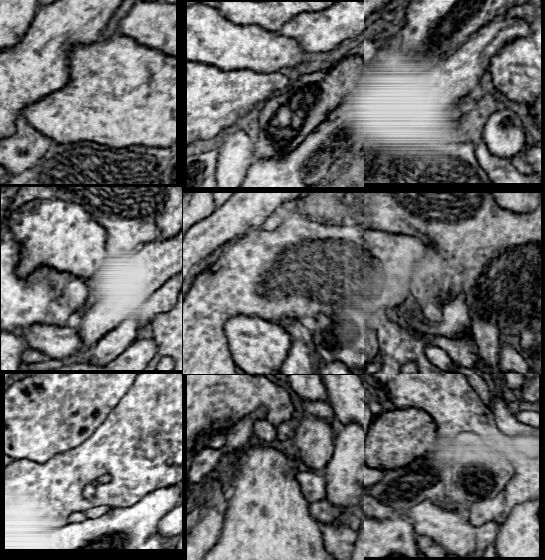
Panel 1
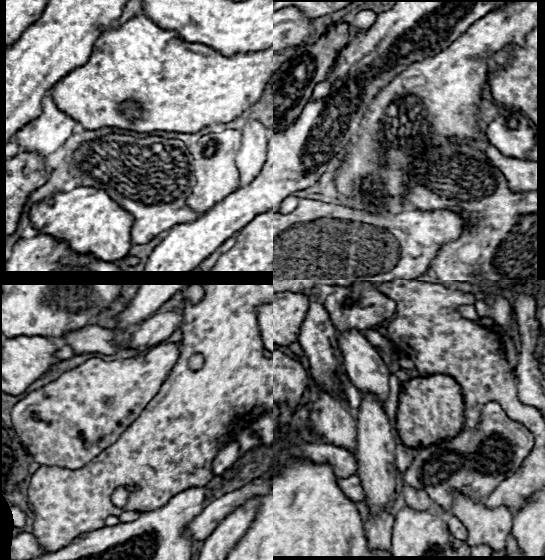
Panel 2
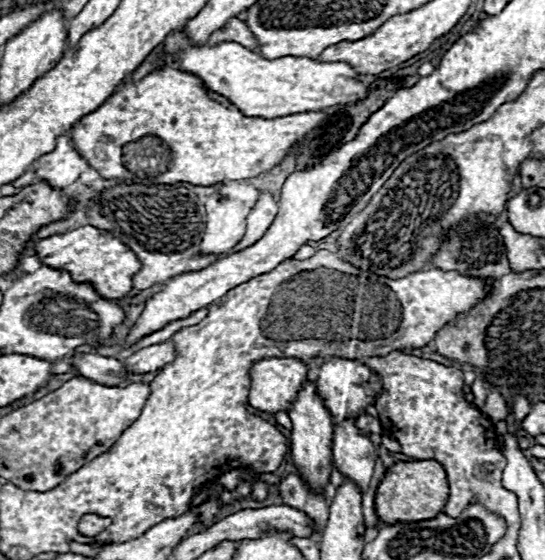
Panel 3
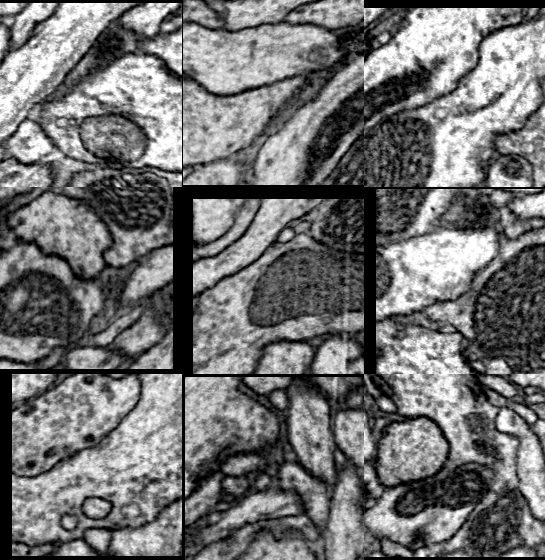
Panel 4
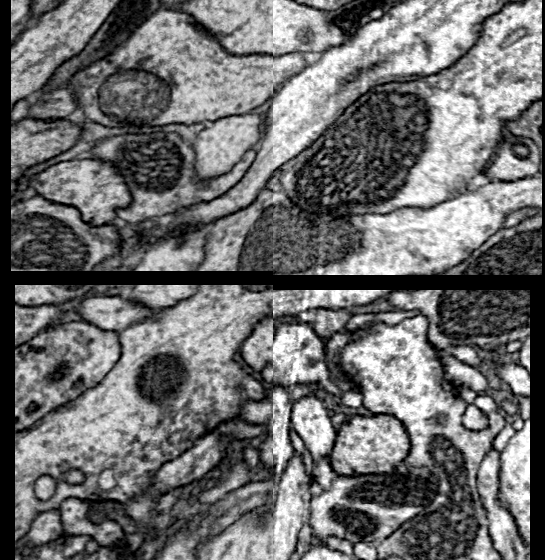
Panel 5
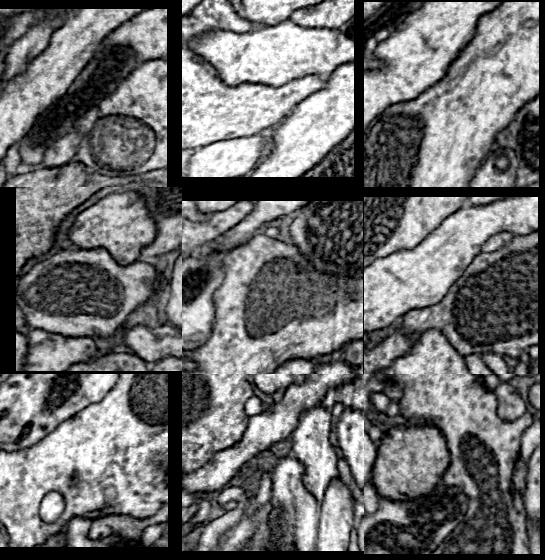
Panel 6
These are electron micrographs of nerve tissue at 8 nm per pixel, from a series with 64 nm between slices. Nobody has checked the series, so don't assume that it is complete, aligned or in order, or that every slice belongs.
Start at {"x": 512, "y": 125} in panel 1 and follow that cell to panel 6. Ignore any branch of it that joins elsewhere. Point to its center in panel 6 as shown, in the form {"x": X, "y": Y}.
{"x": 487, "y": 181}

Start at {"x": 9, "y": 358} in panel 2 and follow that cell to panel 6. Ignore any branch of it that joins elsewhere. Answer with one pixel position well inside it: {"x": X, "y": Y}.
{"x": 49, "y": 355}

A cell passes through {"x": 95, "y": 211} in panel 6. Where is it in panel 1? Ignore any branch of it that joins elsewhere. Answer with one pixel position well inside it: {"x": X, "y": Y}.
{"x": 66, "y": 235}

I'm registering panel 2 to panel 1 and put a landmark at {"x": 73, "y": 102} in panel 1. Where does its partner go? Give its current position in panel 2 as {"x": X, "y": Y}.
{"x": 94, "y": 79}

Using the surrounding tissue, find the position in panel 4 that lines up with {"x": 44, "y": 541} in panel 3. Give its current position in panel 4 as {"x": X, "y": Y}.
{"x": 45, "y": 524}

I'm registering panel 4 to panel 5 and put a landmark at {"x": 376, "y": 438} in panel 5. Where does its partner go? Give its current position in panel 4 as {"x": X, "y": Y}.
{"x": 420, "y": 447}

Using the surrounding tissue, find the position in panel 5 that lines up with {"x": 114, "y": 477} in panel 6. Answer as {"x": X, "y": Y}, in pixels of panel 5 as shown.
{"x": 111, "y": 465}

